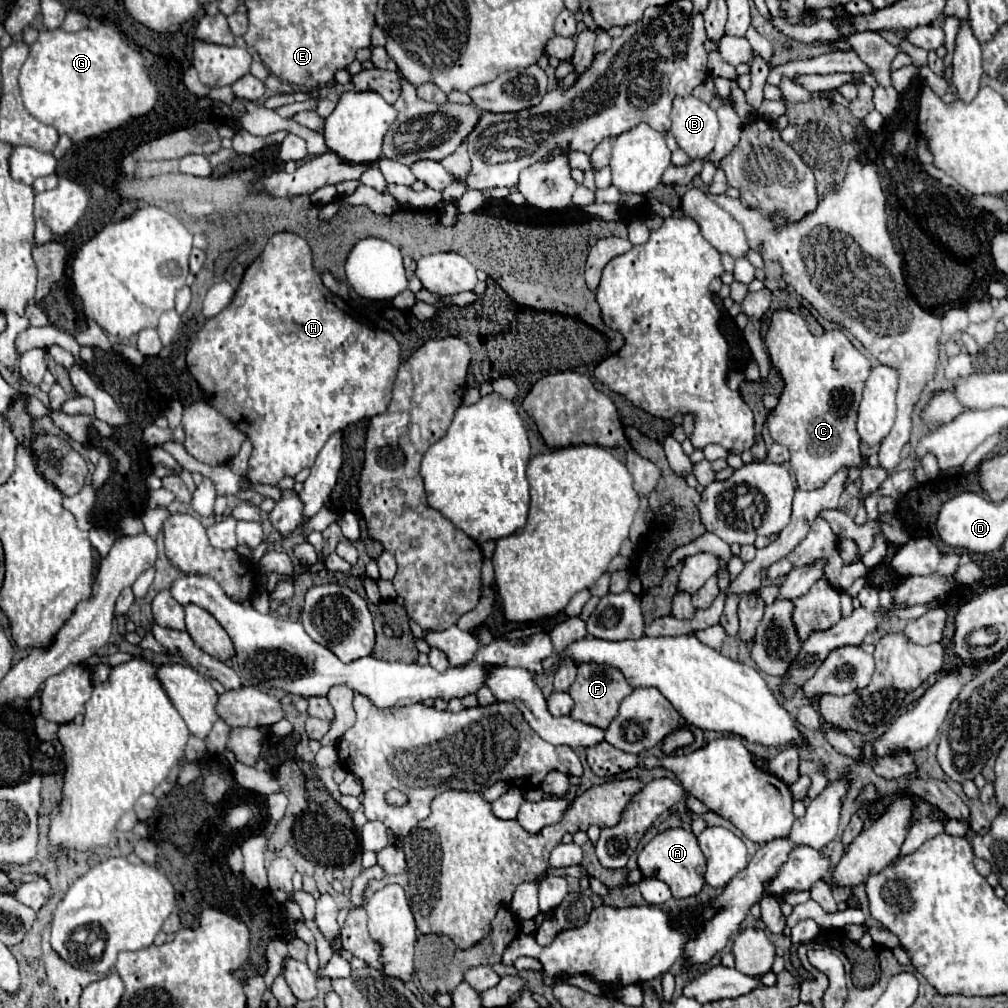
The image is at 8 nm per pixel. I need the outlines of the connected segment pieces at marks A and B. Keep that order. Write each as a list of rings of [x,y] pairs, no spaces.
[[[668,828],[656,834],[638,856],[638,870],[642,878],[658,878],[666,882],[674,898],[696,896],[704,884],[704,868],[706,868],[706,860],[698,846],[696,836],[684,828]]]
[[[674,98],[672,108],[672,134],[678,146],[690,158],[704,158],[714,150],[718,136],[718,116],[702,100]]]

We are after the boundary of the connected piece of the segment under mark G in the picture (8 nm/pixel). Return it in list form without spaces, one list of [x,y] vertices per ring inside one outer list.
[[[98,26],[96,30],[80,30],[68,34],[64,30],[42,32],[30,46],[30,56],[20,72],[20,92],[28,112],[44,124],[54,126],[60,134],[68,134],[74,142],[100,136],[122,126],[130,118],[148,114],[158,98],[156,86],[144,70],[142,54],[132,48],[116,26]]]

